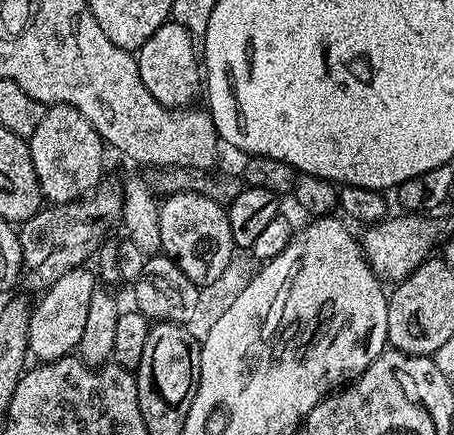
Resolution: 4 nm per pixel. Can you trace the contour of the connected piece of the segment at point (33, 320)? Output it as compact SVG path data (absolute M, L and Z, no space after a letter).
M79 267L68 271L68 275L60 275L52 287L45 290L37 298L30 315L30 353L38 356L42 363L59 361L60 358L73 354L80 343L80 335L84 335L84 323L88 320L88 303L92 303L92 295L96 288L96 277L89 268Z

